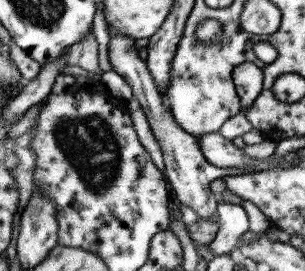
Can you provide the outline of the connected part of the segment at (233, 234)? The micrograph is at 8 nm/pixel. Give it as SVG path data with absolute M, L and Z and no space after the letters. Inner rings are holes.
M216 200L218 228L215 237L207 244L211 255L229 254L236 247L239 237L247 231L247 214L240 204Z

